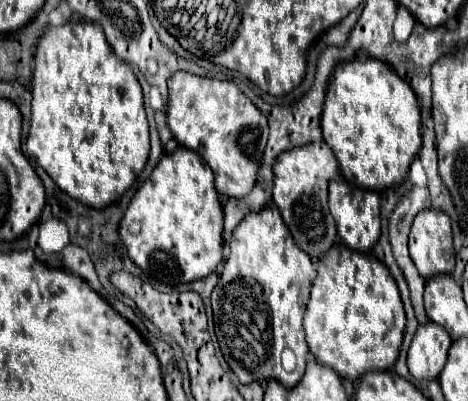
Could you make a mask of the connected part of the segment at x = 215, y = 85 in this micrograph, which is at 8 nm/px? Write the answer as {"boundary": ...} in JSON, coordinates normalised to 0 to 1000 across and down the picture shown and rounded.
{"boundary":[[[378,177],[361,197],[357,307],[374,352],[429,382],[459,436],[459,471],[481,491],[515,496],[545,461],[553,401],[571,357],[571,292],[494,202],[421,192]]]}

